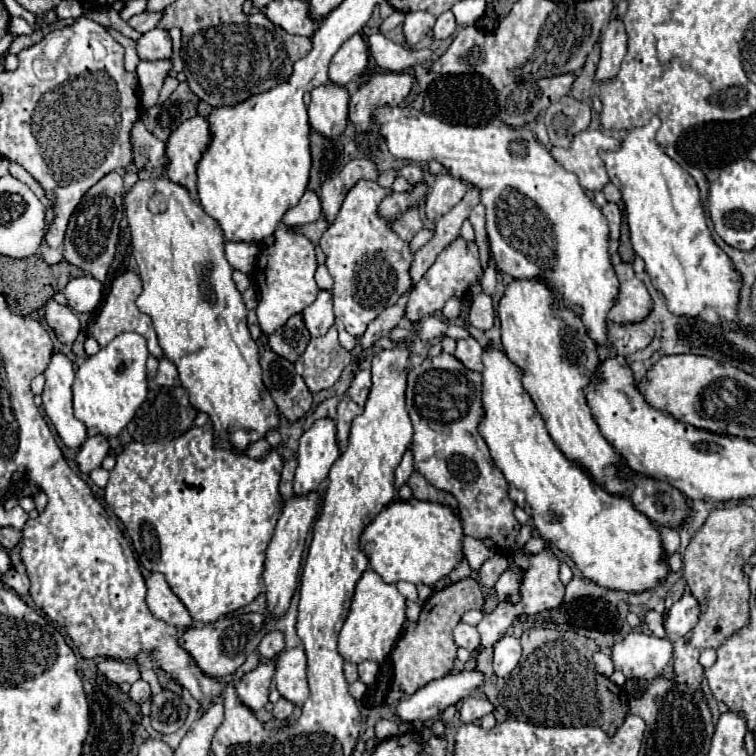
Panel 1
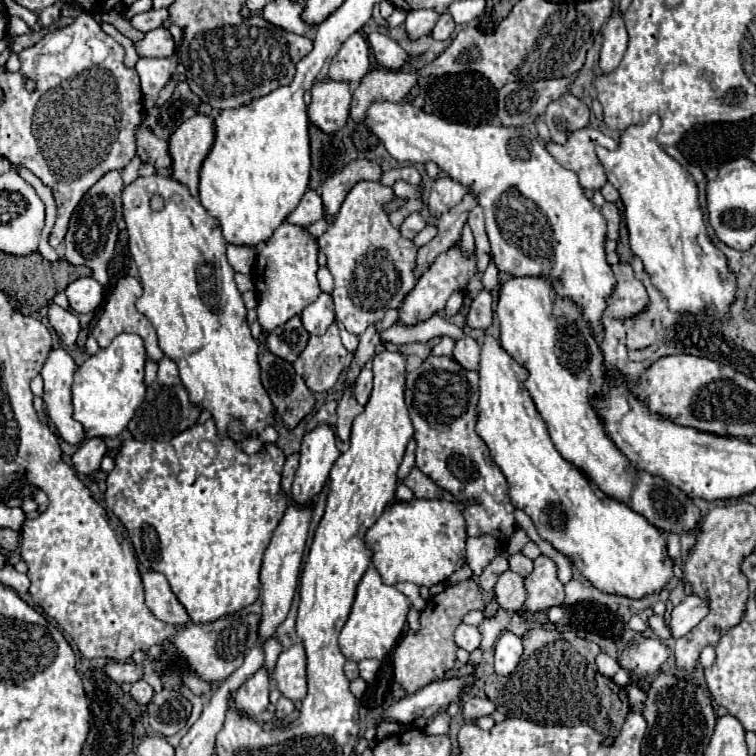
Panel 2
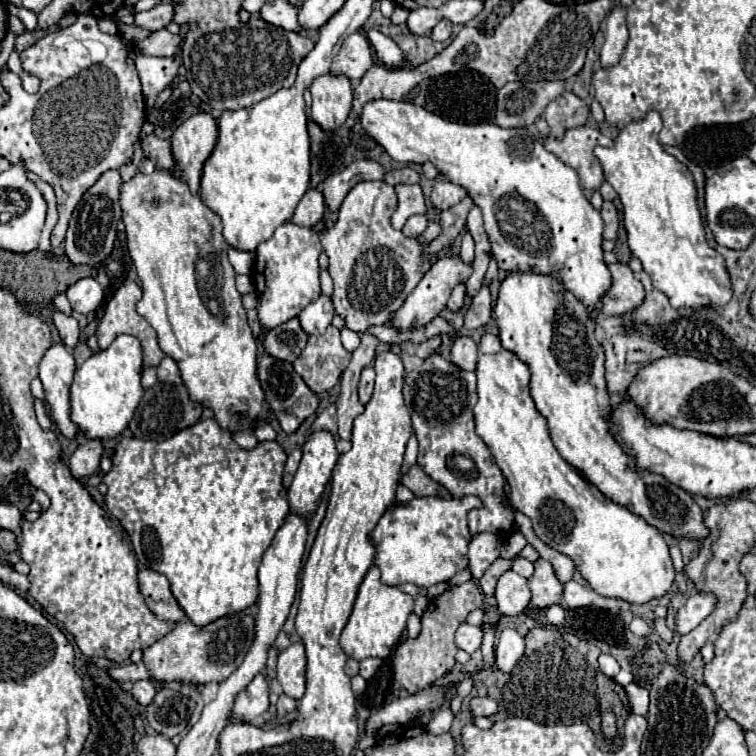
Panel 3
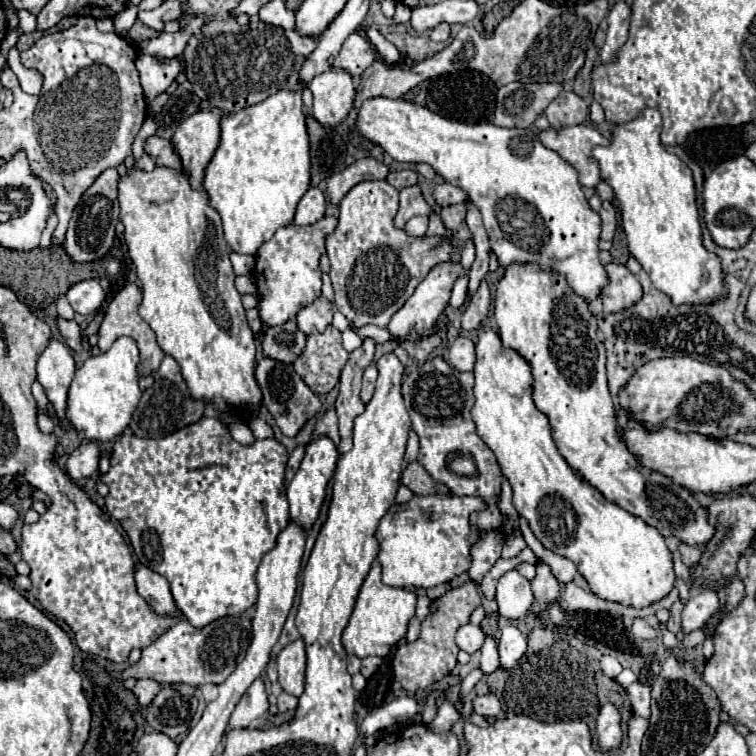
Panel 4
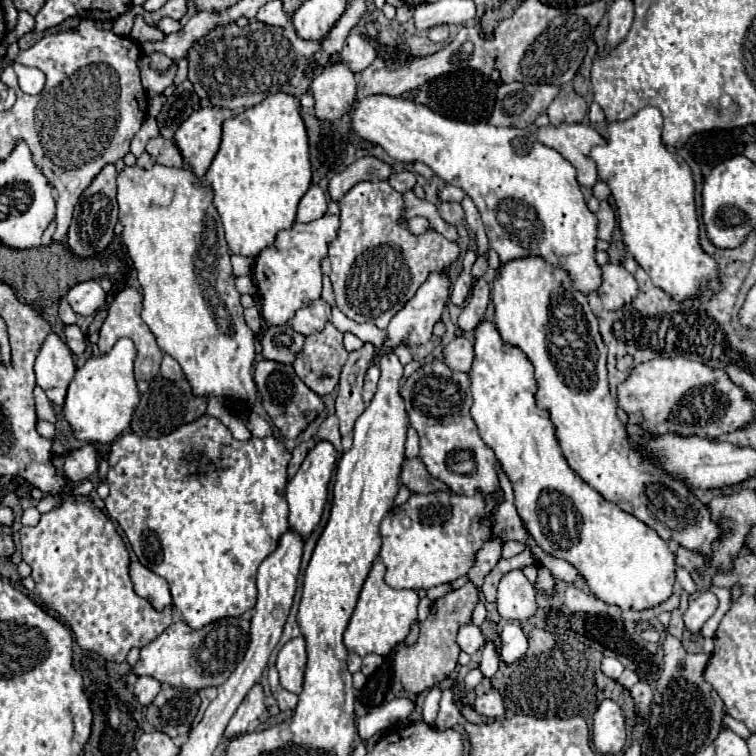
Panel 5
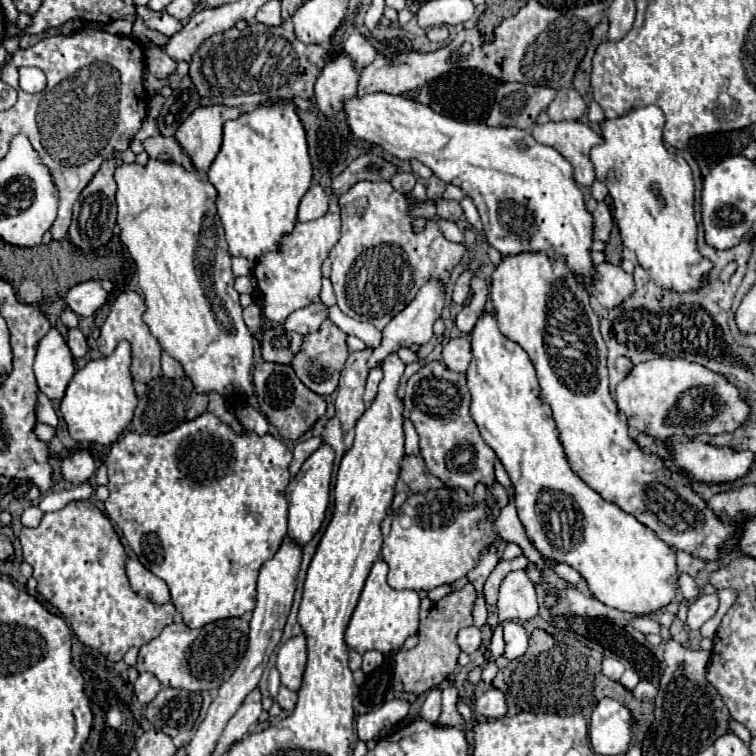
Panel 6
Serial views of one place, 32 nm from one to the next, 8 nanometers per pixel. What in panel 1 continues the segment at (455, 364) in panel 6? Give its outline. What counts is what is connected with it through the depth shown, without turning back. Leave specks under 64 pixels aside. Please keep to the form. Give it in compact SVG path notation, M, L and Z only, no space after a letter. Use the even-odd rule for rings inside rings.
M466 338L466 340L458 340L456 346L456 358L470 370L480 372L482 370L482 352L484 348L474 340L474 338Z

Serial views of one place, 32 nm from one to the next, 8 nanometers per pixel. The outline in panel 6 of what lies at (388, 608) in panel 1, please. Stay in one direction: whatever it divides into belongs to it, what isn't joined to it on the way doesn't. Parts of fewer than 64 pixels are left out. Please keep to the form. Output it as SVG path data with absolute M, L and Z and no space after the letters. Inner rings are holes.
M376 560L370 576L364 584L364 590L360 594L358 606L352 614L352 620L346 628L344 642L348 648L356 650L358 654L364 654L368 650L378 650L382 654L392 654L398 652L400 646L408 636L412 636L418 630L418 608L420 608L420 598L418 592L414 590L394 590L386 582L388 566L382 560Z

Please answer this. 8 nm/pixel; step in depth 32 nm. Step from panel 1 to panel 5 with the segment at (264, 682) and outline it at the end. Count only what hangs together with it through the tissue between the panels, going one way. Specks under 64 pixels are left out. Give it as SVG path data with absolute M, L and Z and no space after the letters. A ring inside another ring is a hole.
M256 682L250 692L244 696L242 704L238 706L238 710L234 712L234 716L230 718L228 722L228 728L226 728L226 740L232 738L234 734L240 734L240 732L246 732L248 726L258 720L262 714L266 712L266 696L264 696L264 690L262 690L262 684Z

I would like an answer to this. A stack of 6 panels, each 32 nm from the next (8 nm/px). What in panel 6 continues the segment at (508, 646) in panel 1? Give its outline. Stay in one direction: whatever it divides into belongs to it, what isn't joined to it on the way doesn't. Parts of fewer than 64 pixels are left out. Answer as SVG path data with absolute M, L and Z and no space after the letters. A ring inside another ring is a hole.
M506 622L504 624L504 656L508 660L520 658L528 650L528 634L520 622Z

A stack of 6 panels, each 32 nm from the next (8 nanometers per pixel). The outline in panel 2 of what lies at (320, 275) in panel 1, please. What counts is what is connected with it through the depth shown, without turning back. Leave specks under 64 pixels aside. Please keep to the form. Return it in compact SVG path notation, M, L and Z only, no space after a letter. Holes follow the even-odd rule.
M322 266L320 270L318 270L318 274L316 274L316 278L318 278L318 284L320 284L320 290L322 292L332 292L332 288L334 288L334 278L332 278L332 274L328 272L328 268L326 266Z

